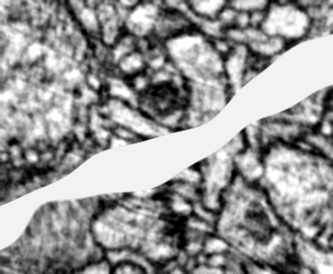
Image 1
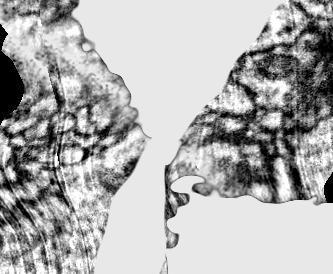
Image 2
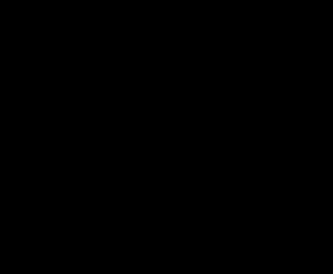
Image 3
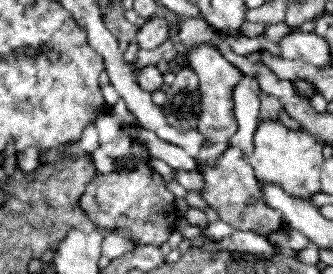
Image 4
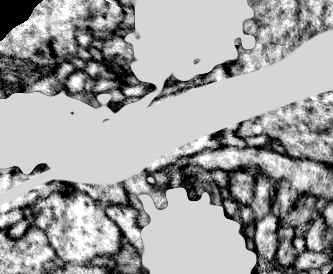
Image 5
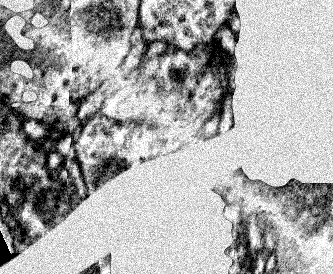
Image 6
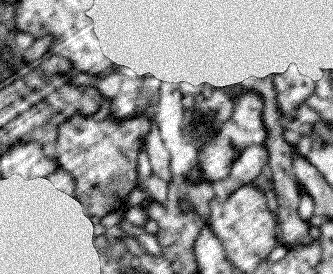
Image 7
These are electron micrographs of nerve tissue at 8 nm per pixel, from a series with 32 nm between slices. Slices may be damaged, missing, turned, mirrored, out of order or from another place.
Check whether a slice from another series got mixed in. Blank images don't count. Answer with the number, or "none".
6

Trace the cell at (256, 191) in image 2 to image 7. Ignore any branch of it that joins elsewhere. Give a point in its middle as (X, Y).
(62, 184)

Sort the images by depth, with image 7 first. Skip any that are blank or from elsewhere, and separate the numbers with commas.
7, 4, 5, 1, 2

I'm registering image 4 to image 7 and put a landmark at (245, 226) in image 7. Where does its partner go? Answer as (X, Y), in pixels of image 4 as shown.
(284, 153)

